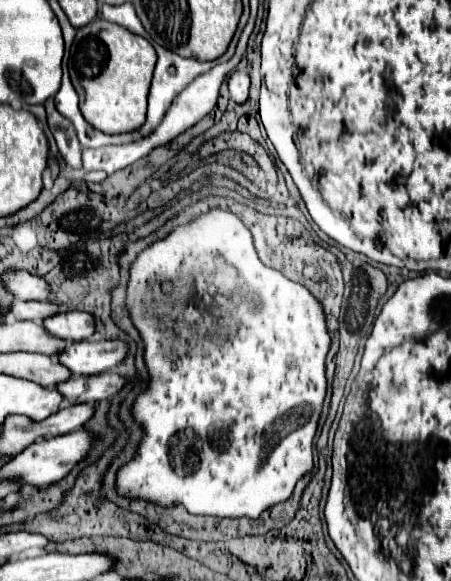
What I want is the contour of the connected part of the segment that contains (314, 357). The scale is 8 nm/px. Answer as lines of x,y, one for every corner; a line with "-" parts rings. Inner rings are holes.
210,208
206,214
196,216
194,220
190,220
188,224
176,226
170,234
159,241
152,243
138,255
136,261
130,266
130,278
127,286
126,306
128,308
133,325
138,329
140,336
144,342
144,360
148,374
150,375
150,383
148,388
141,394
138,394
132,407
132,416
134,420
140,424
142,428
142,438
140,444
136,448
136,454
130,462
122,464
122,468
118,468
116,472
116,492
124,498
130,500
146,500
152,502
156,506
162,508
174,508
174,506
184,506
190,514
204,514
204,516
216,516
216,518
240,518
240,516
248,516
248,518
256,518
262,512
266,512
266,508
280,504
282,500
288,500
298,484
300,478
304,478
308,472
312,472
314,468
314,436
318,430
318,422
320,422
320,414
322,414
322,406
324,406
324,398
328,392
328,380
326,380
326,356
330,352
330,334
326,328
326,316
324,316
324,308
322,304
316,300
316,296
312,296
312,292
308,292
308,288
300,282
288,280
282,272
278,272
276,268
268,268
260,262
260,258
256,256
254,250
254,240
252,240
252,232
246,228
246,224
230,210
222,210
222,208
-
186,268
186,280
188,276
194,276
194,280
198,280
198,292
192,292
186,284
184,278
180,278
184,274
-
202,314
208,314
206,322
202,324
-
188,328
188,338
194,336
196,344
194,348
186,352
186,342
182,344
181,349
176,349
176,342
184,340
184,332
-
194,472
194,476
184,478
186,474

